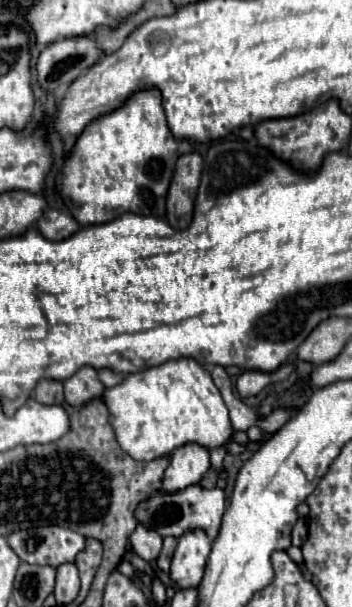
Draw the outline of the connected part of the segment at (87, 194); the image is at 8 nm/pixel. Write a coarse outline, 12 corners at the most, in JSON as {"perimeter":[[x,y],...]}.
{"perimeter":[[159,90],[97,118],[59,194],[83,226],[163,218],[175,162]]}

